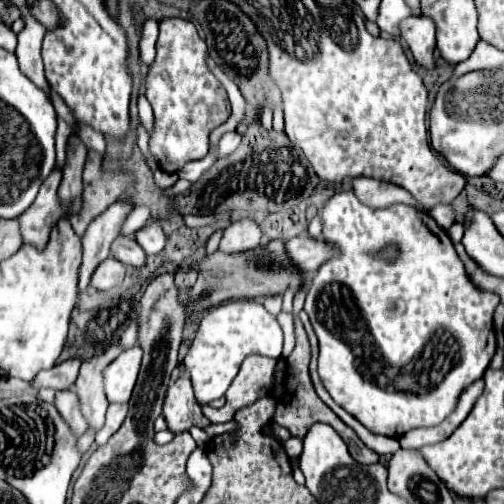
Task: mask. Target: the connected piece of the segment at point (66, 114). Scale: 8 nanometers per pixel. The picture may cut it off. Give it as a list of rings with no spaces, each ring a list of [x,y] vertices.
[[[52,92],[52,104],[56,108],[56,114],[58,114],[58,132],[56,132],[56,166],[58,170],[64,168],[64,158],[66,158],[66,142],[68,142],[68,136],[74,132],[76,128],[76,122],[72,118],[72,112],[70,108],[58,98],[58,94]]]

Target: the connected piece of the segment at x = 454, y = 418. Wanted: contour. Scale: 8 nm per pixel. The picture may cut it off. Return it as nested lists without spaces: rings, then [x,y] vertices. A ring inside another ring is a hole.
[[[484,380],[472,382],[466,390],[462,390],[462,394],[458,398],[458,406],[450,414],[450,424],[462,424],[466,420],[466,416],[470,414],[476,398],[482,394],[482,390],[484,390]]]

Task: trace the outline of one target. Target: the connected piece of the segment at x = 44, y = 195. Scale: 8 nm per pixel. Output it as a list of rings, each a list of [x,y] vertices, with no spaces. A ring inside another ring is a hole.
[[[54,168],[54,172],[46,178],[42,184],[42,190],[38,192],[38,198],[26,210],[26,214],[18,216],[20,232],[22,232],[22,244],[32,244],[38,250],[46,248],[46,242],[50,238],[50,230],[62,216],[60,200],[58,200],[58,184],[62,174]]]

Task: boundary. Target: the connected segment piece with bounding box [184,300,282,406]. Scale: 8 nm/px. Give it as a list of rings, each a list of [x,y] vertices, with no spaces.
[[[234,300],[206,312],[184,358],[196,400],[204,406],[212,400],[222,398],[248,354],[262,354],[276,360],[282,356],[282,328],[276,316],[270,314],[260,300]]]

